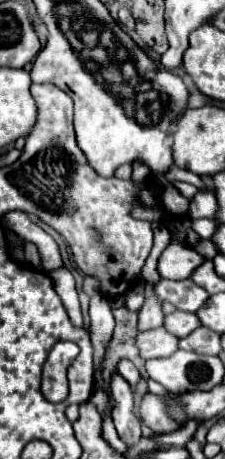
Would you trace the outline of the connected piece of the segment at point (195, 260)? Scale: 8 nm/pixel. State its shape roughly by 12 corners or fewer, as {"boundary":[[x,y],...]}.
{"boundary":[[171,241],[159,257],[163,279],[187,279],[203,261]]}

